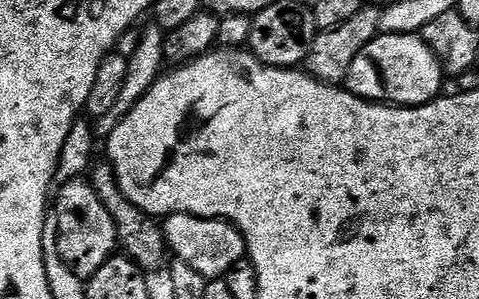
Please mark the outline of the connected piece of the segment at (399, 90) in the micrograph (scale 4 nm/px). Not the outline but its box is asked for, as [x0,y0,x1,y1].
[345,33,445,106]

